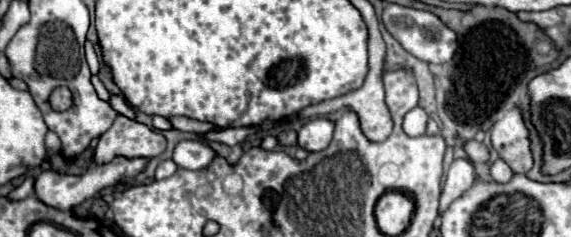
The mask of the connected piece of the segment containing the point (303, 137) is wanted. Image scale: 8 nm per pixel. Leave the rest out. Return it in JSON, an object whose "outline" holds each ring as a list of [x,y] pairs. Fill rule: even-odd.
{"outline":[[[317,117],[317,119],[311,119],[307,123],[303,123],[303,127],[299,129],[299,145],[313,153],[313,151],[323,151],[331,139],[333,139],[333,123],[325,117]]]}

